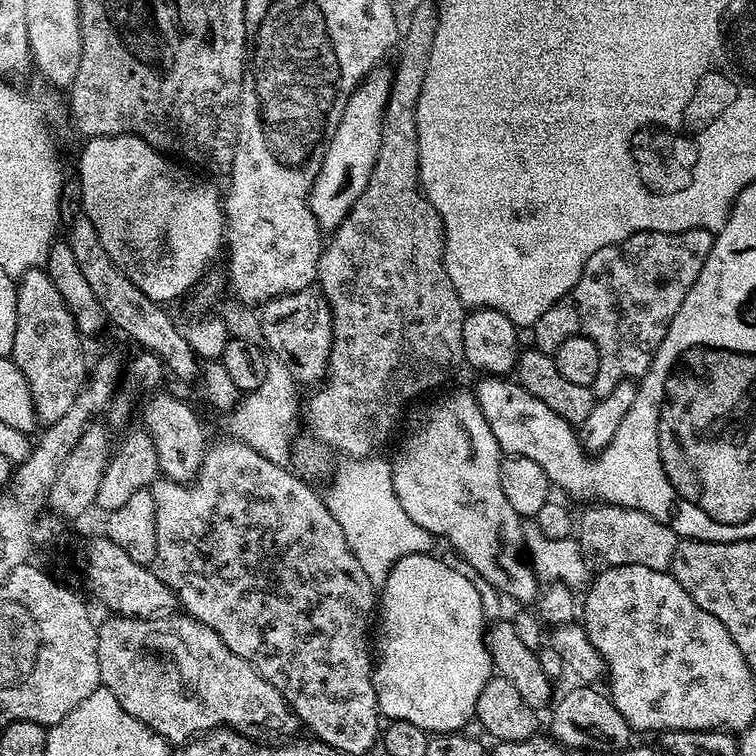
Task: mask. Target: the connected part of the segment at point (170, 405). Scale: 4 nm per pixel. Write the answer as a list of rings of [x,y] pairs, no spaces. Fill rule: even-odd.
[[[165,390],[149,395],[143,401],[144,424],[154,446],[158,450],[158,466],[163,479],[172,480],[176,484],[190,484],[200,473],[204,461],[204,454],[209,447],[210,440],[204,437],[204,428],[200,425],[200,416],[184,400],[171,396]]]

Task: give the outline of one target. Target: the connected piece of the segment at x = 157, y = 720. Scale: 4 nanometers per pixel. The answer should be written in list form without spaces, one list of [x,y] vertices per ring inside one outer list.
[[[161,614],[151,618],[141,618],[138,616],[122,616],[113,615],[112,620],[108,620],[103,625],[99,625],[96,637],[98,638],[98,670],[100,671],[100,683],[103,687],[110,690],[110,694],[114,694],[114,698],[118,698],[118,702],[122,706],[122,710],[126,710],[126,714],[130,714],[134,718],[138,718],[138,722],[142,722],[150,730],[154,730],[163,740],[167,740],[169,745],[183,746],[189,740],[206,732],[211,732],[217,728],[231,728],[233,730],[249,730],[248,728],[260,728],[254,733],[255,739],[260,742],[269,739],[268,732],[277,732],[280,738],[292,738],[297,735],[298,721],[296,715],[292,713],[292,707],[284,701],[282,694],[278,694],[278,690],[274,690],[274,686],[270,686],[270,682],[266,682],[266,678],[262,678],[262,674],[258,674],[258,670],[254,670],[254,666],[250,666],[250,662],[246,662],[246,658],[238,658],[238,654],[234,654],[234,650],[230,650],[226,646],[226,642],[222,642],[222,638],[218,638],[218,634],[214,634],[214,630],[210,630],[210,626],[206,626],[202,622],[193,620],[187,614]]]

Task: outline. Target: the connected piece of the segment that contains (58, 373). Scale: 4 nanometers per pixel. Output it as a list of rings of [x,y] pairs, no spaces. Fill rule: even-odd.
[[[43,267],[31,268],[26,270],[24,276],[19,277],[16,286],[16,329],[14,330],[14,346],[12,347],[12,355],[10,359],[16,363],[18,370],[22,370],[22,374],[26,378],[26,382],[30,386],[30,394],[34,398],[34,410],[36,411],[36,419],[41,425],[47,426],[58,422],[58,418],[62,418],[70,410],[70,406],[74,406],[74,398],[78,398],[78,394],[86,386],[86,381],[90,376],[90,367],[84,361],[84,344],[80,334],[80,327],[76,325],[76,319],[70,314],[70,310],[66,306],[66,302],[62,298],[62,294],[58,294],[58,286],[54,286],[54,282],[50,282],[47,271]]]

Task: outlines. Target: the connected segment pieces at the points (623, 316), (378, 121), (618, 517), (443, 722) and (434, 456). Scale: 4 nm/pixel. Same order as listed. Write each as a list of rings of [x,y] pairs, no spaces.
[[[691,228],[685,232],[639,232],[620,244],[611,244],[590,254],[576,285],[538,318],[534,325],[535,347],[552,354],[566,338],[590,338],[600,351],[598,378],[594,385],[597,397],[608,396],[624,380],[635,381],[646,375],[658,346],[662,346],[662,338],[666,338],[666,330],[670,330],[670,322],[674,322],[674,314],[678,314],[678,306],[686,302],[690,286],[698,282],[698,274],[702,274],[702,266],[706,266],[713,239],[713,233],[705,228]]]
[[[377,67],[375,72],[364,78],[346,104],[342,122],[338,124],[334,138],[324,155],[322,170],[308,196],[314,218],[321,233],[332,234],[352,212],[354,202],[362,198],[362,190],[370,182],[374,164],[378,162],[378,152],[382,146],[384,111],[392,85],[392,72],[387,67]]]
[[[593,503],[578,516],[578,543],[585,560],[593,569],[614,566],[650,566],[650,570],[663,572],[671,569],[678,537],[670,526],[650,518],[642,510],[617,504]]]
[[[419,552],[402,558],[390,570],[384,584],[378,588],[378,616],[380,612],[380,625],[374,628],[374,667],[372,669],[372,681],[374,682],[374,694],[376,704],[380,707],[381,717],[388,720],[401,720],[411,722],[418,726],[423,732],[429,734],[443,734],[446,732],[458,732],[467,729],[468,723],[473,723],[478,706],[478,694],[482,694],[482,686],[492,679],[494,669],[492,667],[492,656],[488,652],[486,643],[486,623],[484,624],[484,604],[480,601],[480,592],[459,572],[440,560],[435,560],[435,555]]]
[[[471,391],[468,392],[452,392],[449,396],[444,396],[432,409],[428,412],[428,417],[424,420],[424,425],[417,430],[413,436],[408,436],[404,440],[404,445],[396,452],[396,457],[391,457],[392,477],[394,478],[394,494],[398,494],[398,502],[402,506],[402,510],[406,510],[406,514],[410,514],[410,518],[418,525],[425,528],[432,537],[445,540],[486,583],[492,588],[497,588],[504,596],[509,596],[512,600],[517,600],[520,606],[532,606],[537,603],[538,599],[538,581],[535,572],[526,563],[525,557],[521,555],[524,548],[524,526],[522,517],[514,510],[514,506],[510,506],[510,502],[506,502],[506,494],[502,494],[502,482],[500,481],[500,462],[502,453],[498,442],[494,438],[494,430],[490,430],[490,422],[482,414],[480,403]]]

